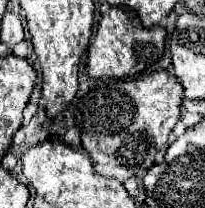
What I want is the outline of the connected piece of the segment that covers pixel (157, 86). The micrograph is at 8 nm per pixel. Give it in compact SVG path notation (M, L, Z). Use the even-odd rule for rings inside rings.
M153 71L153 73L149 73L149 75L143 75L143 77L139 77L139 79L129 79L129 81L127 81L127 79L117 79L117 81L113 81L113 79L91 79L91 77L81 77L81 83L79 83L79 91L77 91L75 121L77 121L77 127L79 127L79 131L81 131L81 145L83 145L83 149L89 153L89 157L91 157L91 161L93 161L93 169L95 169L99 175L119 179L121 183L125 181L125 177L135 177L137 173L145 173L145 171L155 163L157 155L167 147L169 135L171 135L175 123L177 123L179 117L181 117L181 111L179 111L179 109L181 109L181 101L183 101L183 85L179 83L179 79L177 79L175 75L171 75L169 71ZM83 81L91 81L93 85L89 85L89 89L81 93L81 83L83 83Z

